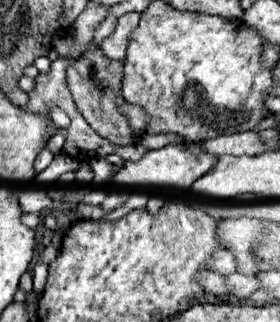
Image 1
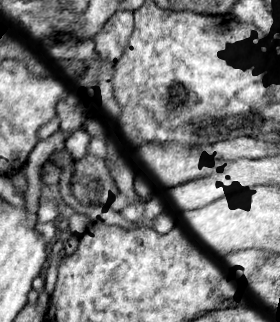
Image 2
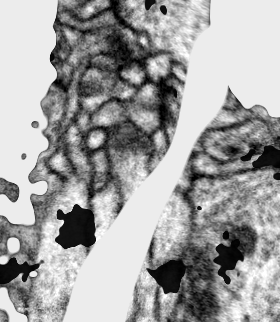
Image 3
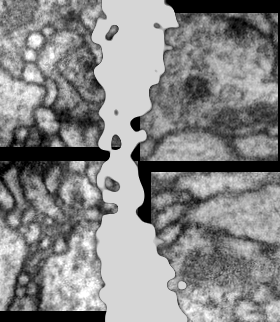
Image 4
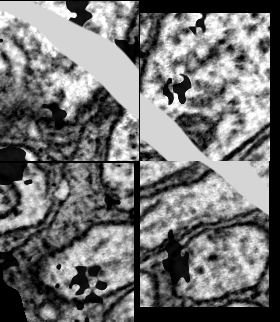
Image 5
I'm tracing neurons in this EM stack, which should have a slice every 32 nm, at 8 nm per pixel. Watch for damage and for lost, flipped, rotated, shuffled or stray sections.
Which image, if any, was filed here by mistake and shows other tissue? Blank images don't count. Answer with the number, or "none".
5

